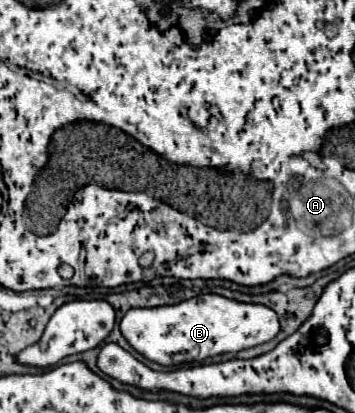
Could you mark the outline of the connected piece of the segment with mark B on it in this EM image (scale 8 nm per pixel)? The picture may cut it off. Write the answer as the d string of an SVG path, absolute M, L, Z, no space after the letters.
M199 295L177 305L129 309L120 321L128 343L145 358L171 367L183 361L203 361L221 353L237 353L271 341L279 333L275 311L265 305L237 303L221 295Z

